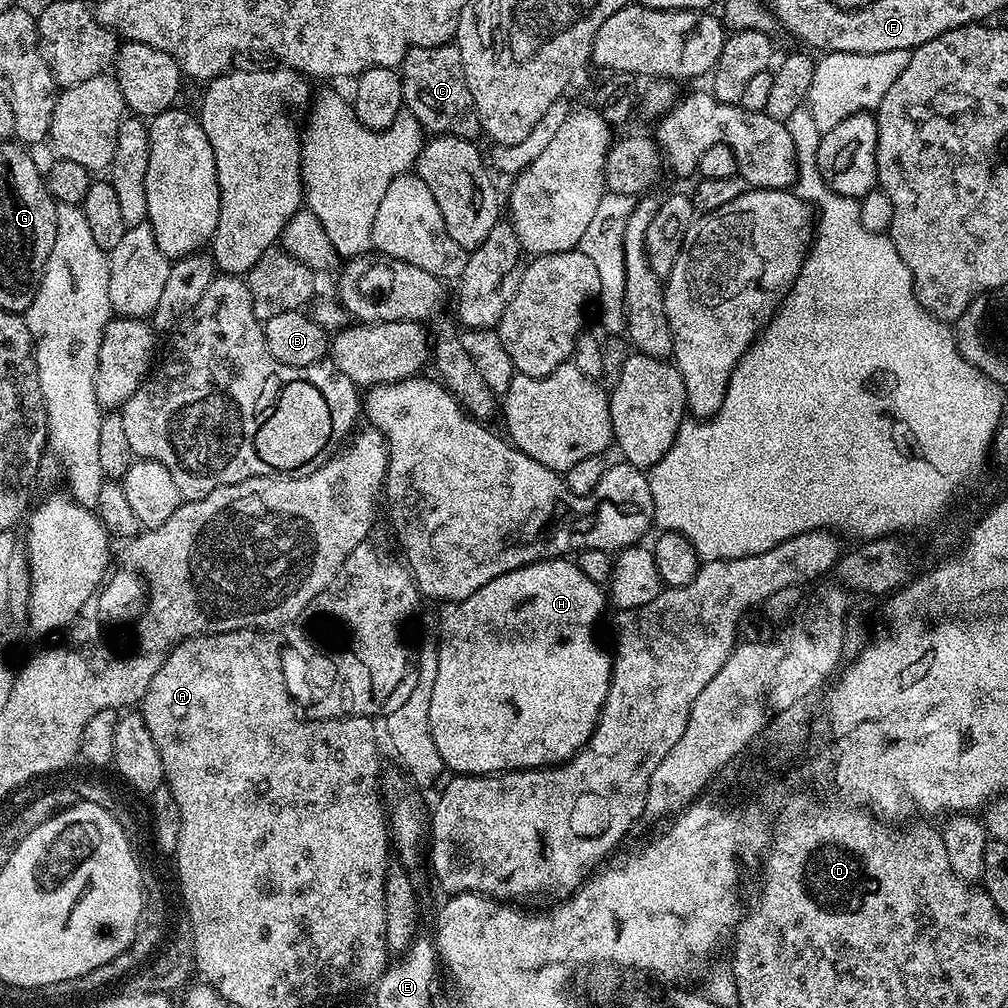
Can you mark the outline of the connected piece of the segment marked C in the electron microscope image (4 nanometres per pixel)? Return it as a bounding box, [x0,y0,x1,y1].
[398,43,481,141]

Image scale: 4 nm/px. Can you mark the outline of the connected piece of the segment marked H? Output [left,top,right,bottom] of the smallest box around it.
[430,558,610,776]

